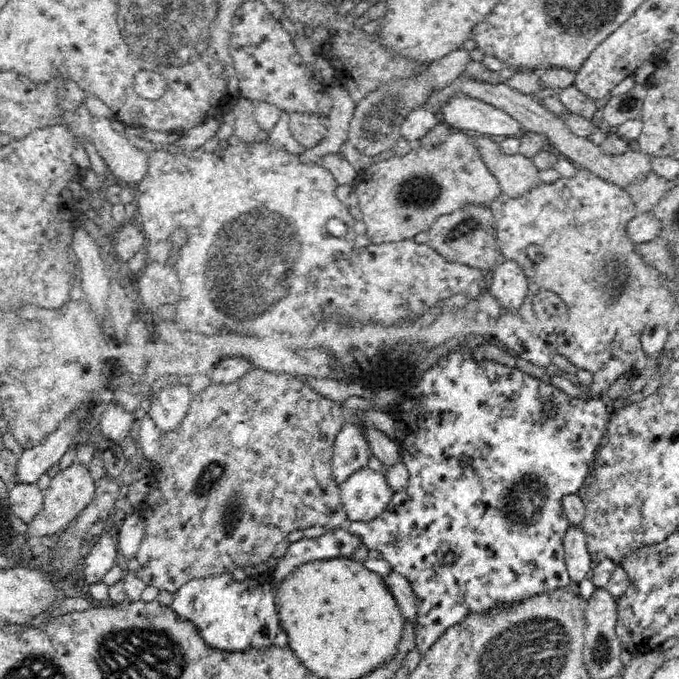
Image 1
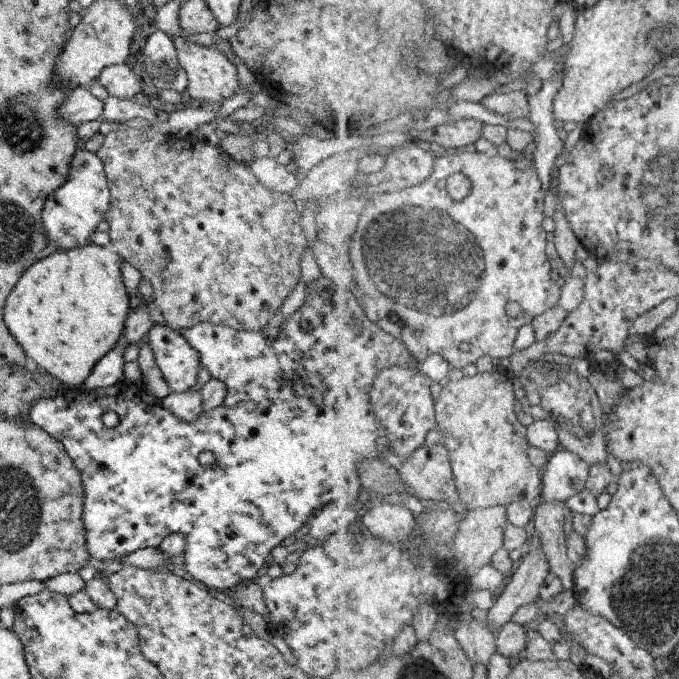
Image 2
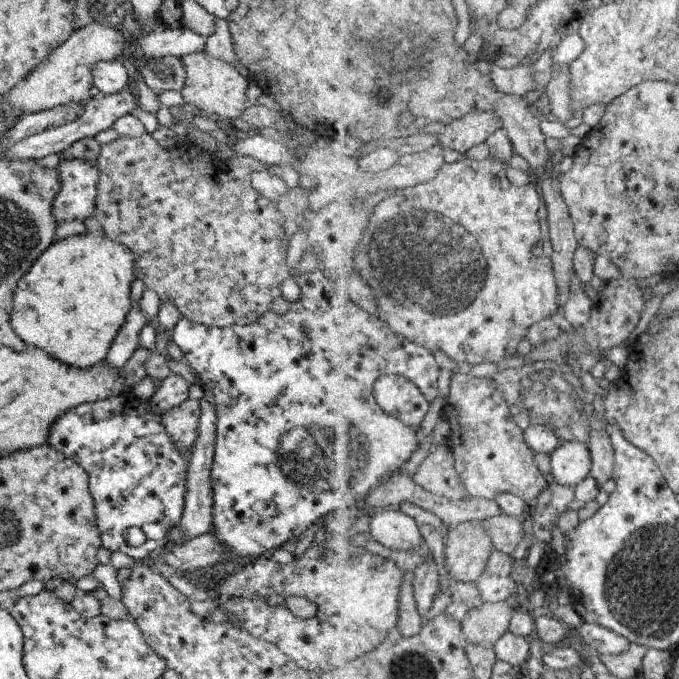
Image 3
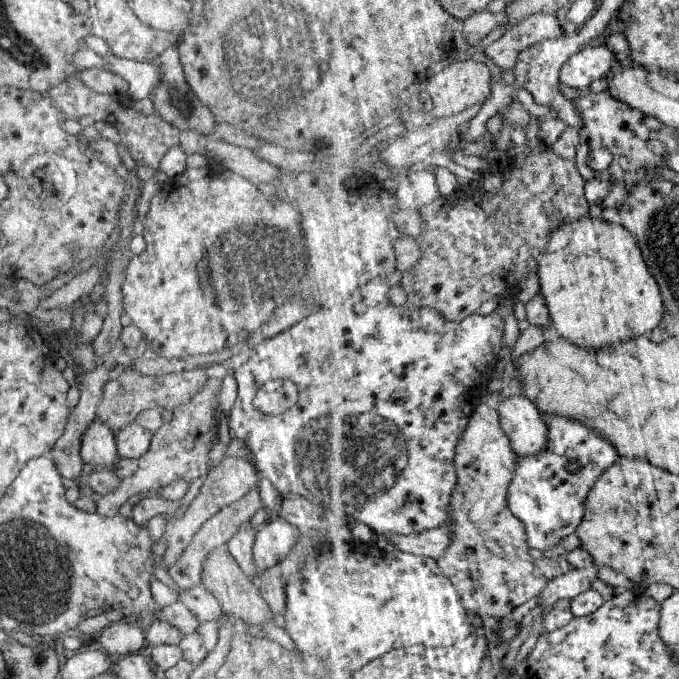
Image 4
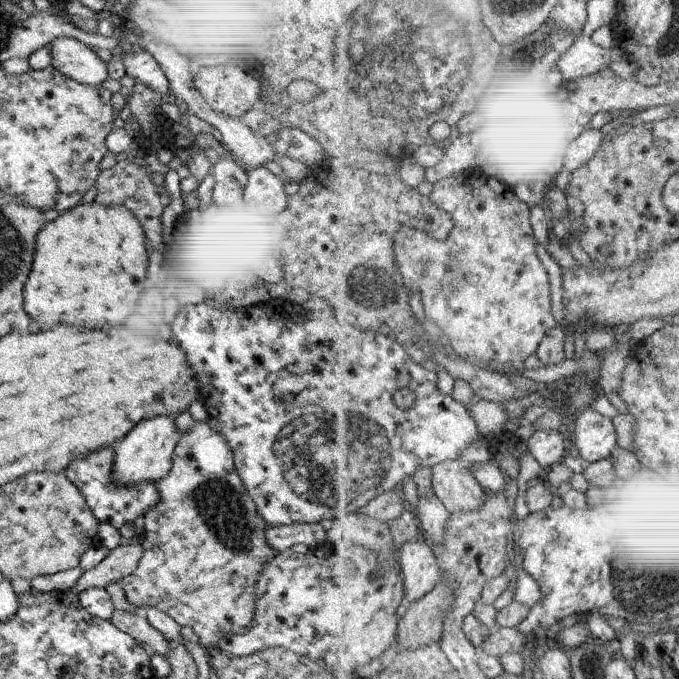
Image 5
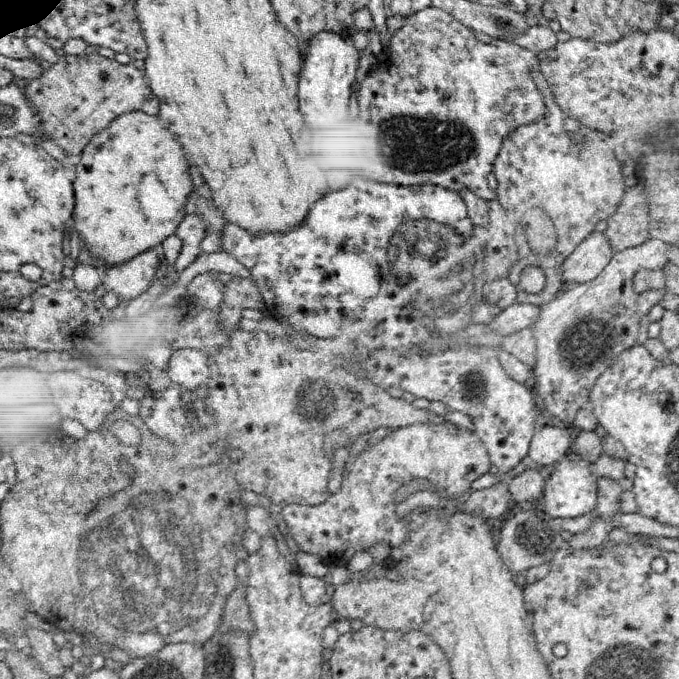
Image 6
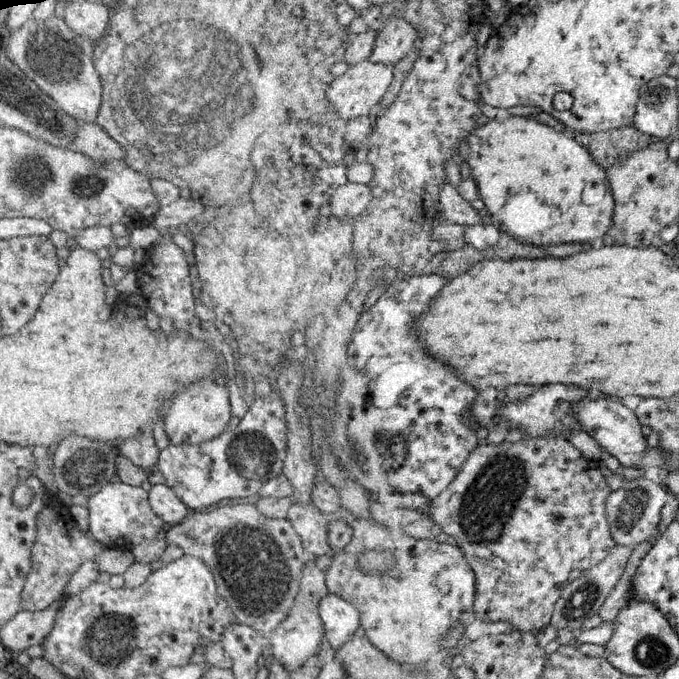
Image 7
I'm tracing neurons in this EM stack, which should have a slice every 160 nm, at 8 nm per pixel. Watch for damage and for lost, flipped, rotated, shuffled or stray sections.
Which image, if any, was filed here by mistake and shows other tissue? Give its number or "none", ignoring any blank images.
none

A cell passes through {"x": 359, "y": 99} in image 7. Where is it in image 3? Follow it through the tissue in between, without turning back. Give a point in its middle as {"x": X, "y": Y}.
{"x": 214, "y": 87}

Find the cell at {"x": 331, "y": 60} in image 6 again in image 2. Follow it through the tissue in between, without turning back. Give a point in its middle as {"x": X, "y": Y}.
{"x": 177, "y": 361}

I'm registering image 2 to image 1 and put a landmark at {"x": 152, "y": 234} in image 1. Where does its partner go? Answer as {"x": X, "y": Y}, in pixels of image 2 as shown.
{"x": 457, "y": 159}

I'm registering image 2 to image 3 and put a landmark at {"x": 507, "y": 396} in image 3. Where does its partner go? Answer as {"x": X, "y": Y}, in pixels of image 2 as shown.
{"x": 507, "y": 396}

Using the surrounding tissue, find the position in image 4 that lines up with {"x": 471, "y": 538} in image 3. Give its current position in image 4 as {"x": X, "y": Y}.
{"x": 207, "y": 538}

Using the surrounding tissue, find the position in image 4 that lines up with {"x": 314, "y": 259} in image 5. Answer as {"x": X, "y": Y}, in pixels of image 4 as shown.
{"x": 364, "y": 259}

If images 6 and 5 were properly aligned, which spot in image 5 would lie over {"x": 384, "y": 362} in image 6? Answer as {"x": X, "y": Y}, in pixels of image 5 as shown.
{"x": 384, "y": 363}

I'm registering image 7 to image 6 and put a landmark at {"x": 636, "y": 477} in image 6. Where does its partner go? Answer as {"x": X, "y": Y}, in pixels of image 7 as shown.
{"x": 114, "y": 578}

